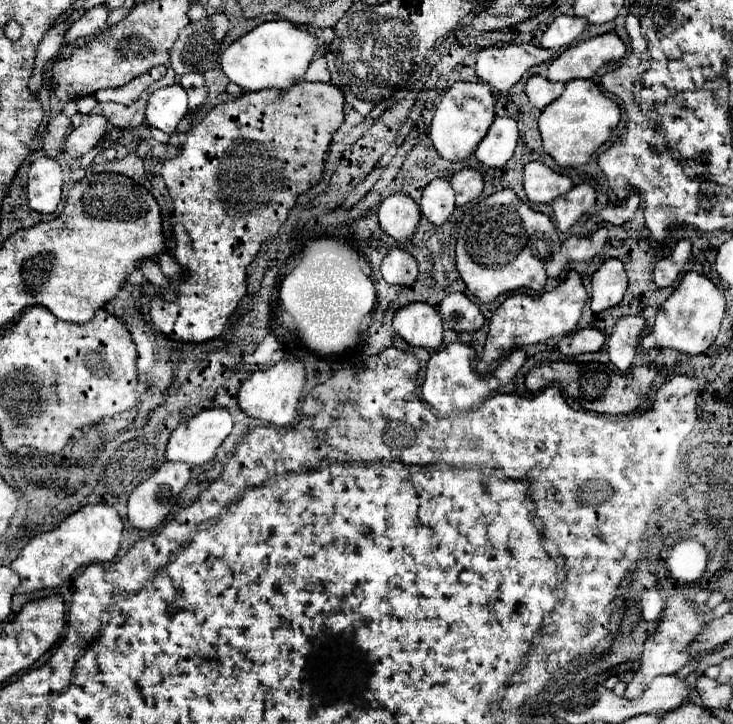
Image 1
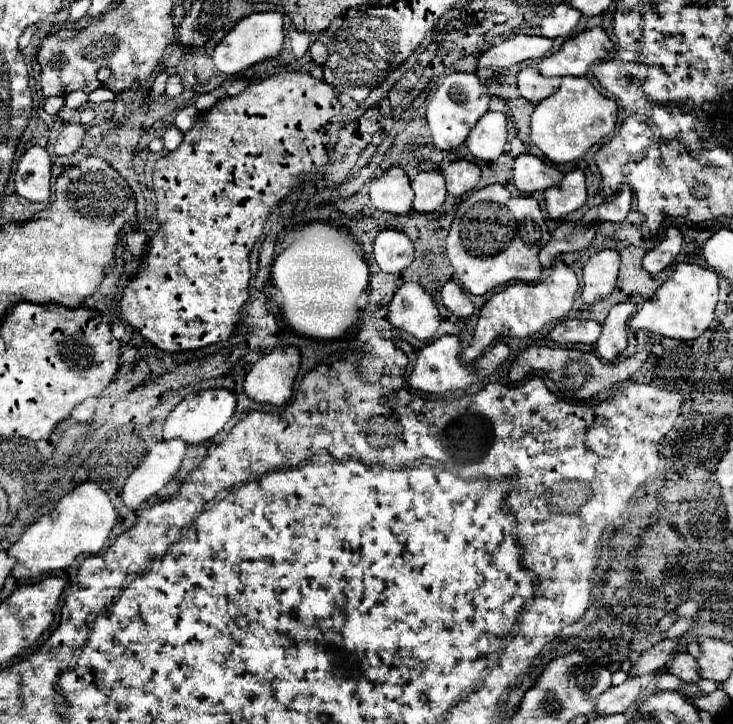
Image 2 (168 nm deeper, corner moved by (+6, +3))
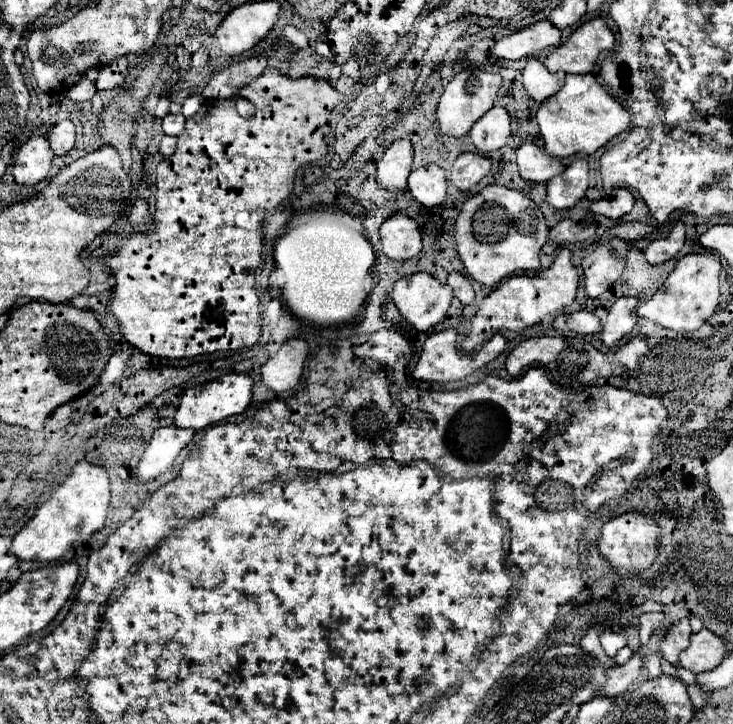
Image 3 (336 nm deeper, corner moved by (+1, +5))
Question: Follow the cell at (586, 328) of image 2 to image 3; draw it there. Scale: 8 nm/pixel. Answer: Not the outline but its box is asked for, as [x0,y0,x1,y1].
[552,312,602,334]

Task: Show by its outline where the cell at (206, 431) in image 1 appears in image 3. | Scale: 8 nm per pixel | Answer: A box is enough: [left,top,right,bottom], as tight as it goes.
[174,374,252,430]

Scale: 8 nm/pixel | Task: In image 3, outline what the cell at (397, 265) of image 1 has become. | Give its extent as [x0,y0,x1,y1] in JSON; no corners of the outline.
[380,214,422,260]

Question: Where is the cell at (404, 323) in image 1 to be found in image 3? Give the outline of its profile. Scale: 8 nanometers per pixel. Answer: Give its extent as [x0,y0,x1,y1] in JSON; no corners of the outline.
[392,272,454,332]

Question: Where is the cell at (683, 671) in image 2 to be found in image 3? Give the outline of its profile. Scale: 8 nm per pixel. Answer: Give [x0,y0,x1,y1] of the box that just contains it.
[662,618,690,664]

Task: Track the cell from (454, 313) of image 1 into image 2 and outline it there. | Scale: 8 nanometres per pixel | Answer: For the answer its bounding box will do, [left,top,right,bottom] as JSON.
[441,280,473,318]

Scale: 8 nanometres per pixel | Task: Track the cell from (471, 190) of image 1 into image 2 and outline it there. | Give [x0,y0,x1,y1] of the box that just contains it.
[445,160,481,196]

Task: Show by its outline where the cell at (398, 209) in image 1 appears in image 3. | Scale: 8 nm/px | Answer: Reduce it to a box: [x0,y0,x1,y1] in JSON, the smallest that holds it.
[376,140,412,192]

